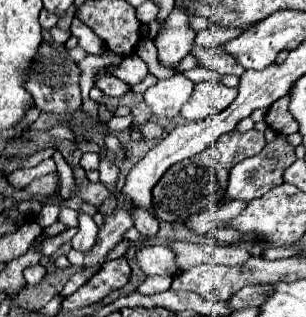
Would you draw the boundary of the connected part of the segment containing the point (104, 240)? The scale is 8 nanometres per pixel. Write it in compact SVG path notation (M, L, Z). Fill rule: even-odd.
M122 208L116 210L110 218L104 218L104 226L98 232L98 242L94 244L94 250L90 250L90 254L82 254L78 250L70 250L68 252L68 262L70 264L78 264L78 266L96 266L96 264L104 264L106 254L122 240L124 232L134 228L132 224L132 216Z

